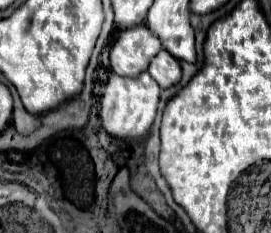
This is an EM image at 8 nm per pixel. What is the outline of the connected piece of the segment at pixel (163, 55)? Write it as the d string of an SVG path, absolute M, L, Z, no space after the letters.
M161 49L151 61L147 71L151 73L151 77L161 85L161 87L171 87L181 79L181 67L179 61L173 59L173 55L169 55L169 51Z

